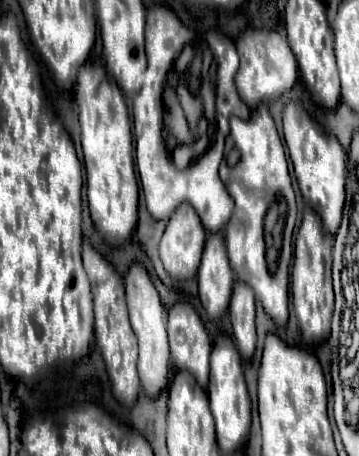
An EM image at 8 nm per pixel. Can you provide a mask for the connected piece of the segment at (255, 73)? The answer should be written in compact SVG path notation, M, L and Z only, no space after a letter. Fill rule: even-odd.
M246 30L238 42L238 56L240 56L240 72L236 72L236 88L240 98L254 110L260 104L278 100L284 92L292 90L298 80L298 64L290 46L286 44L286 36L278 32L266 30Z

